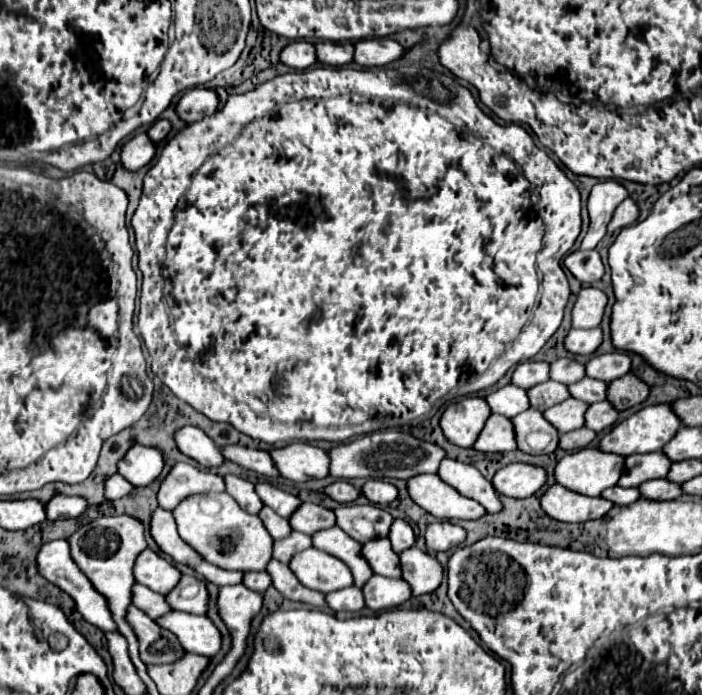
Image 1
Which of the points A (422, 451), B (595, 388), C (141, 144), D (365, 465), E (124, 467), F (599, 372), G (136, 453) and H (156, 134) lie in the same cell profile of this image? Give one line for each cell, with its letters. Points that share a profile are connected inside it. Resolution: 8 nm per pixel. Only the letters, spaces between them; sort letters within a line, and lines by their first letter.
A D
B
C
E G
F
H

